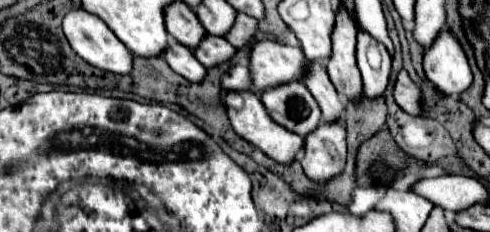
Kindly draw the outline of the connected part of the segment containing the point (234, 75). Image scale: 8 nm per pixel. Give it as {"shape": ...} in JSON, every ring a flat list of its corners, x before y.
{"shape":[[234,64,228,72,222,74,222,86,226,90,252,90,248,68,242,64]]}

